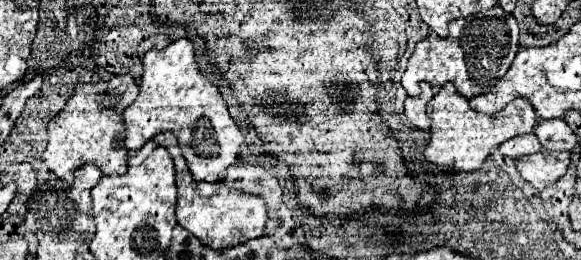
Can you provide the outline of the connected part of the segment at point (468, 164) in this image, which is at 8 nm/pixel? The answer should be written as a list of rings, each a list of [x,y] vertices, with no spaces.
[[[452,84],[440,88],[440,92],[428,102],[428,116],[432,120],[432,128],[430,128],[430,142],[424,150],[424,158],[432,164],[452,166],[462,172],[480,170],[494,148],[498,148],[502,142],[514,136],[530,134],[532,128],[538,124],[536,114],[532,112],[532,106],[528,106],[526,100],[514,100],[504,108],[502,116],[484,116],[474,112],[468,106],[468,100],[458,96]]]

